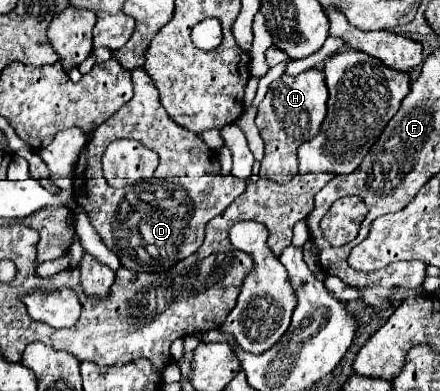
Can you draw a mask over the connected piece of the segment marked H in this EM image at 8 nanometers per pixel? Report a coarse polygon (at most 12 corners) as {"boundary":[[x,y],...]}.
{"boundary":[[316,67],[270,83],[256,125],[258,173],[298,174],[296,149],[320,131],[328,89]]}

